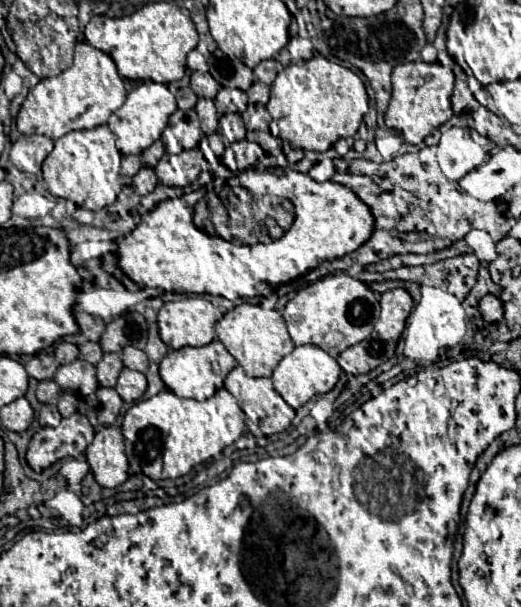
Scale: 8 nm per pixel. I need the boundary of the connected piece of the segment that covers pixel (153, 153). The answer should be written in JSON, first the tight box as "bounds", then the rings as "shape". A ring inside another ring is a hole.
{"bounds":[141,140,165,168],"shape":[[[157,140],[157,142],[153,142],[147,150],[141,152],[141,162],[143,162],[145,166],[153,168],[153,166],[157,166],[157,162],[159,162],[159,158],[161,158],[163,154],[165,154],[165,146],[163,146],[161,140]]]}

